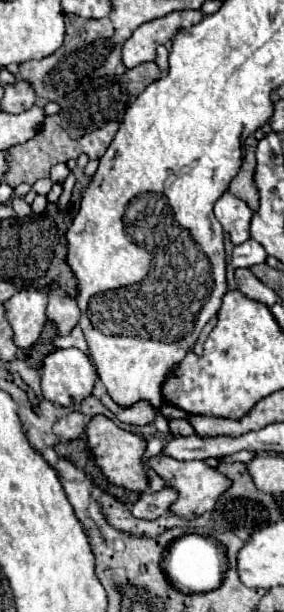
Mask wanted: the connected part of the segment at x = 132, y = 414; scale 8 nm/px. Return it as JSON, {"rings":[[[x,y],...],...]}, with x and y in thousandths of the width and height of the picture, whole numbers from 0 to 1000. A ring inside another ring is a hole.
{"rings":[[[366,644],[352,654],[359,654],[359,660],[366,660],[380,670],[394,670],[394,673],[408,676],[408,683],[415,683],[423,690],[472,693],[472,696],[535,693],[542,680],[556,680],[556,676],[563,676],[563,670],[556,670],[556,667],[542,667],[542,663],[528,663],[521,657],[486,657],[486,660],[458,663],[458,667],[437,667],[437,670],[430,670],[415,660],[401,660],[401,657],[394,657],[394,650],[387,650],[380,644]]]}

